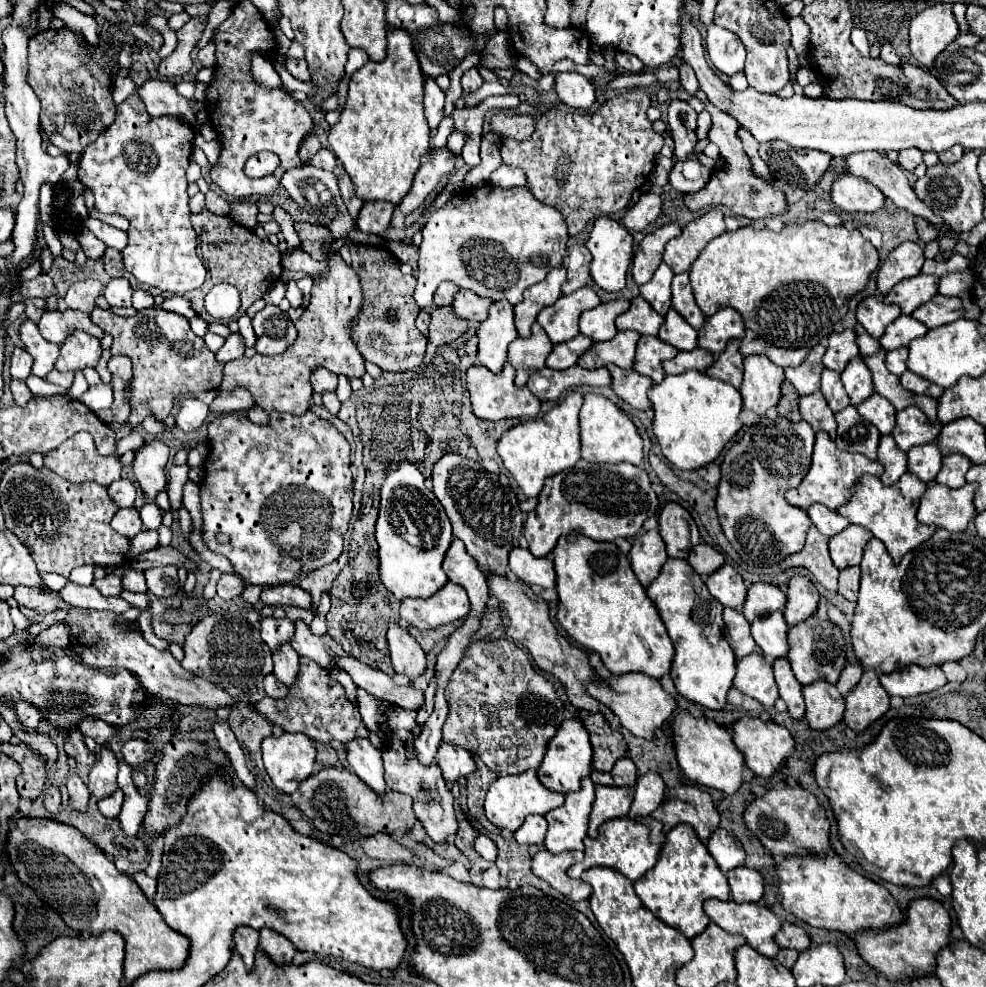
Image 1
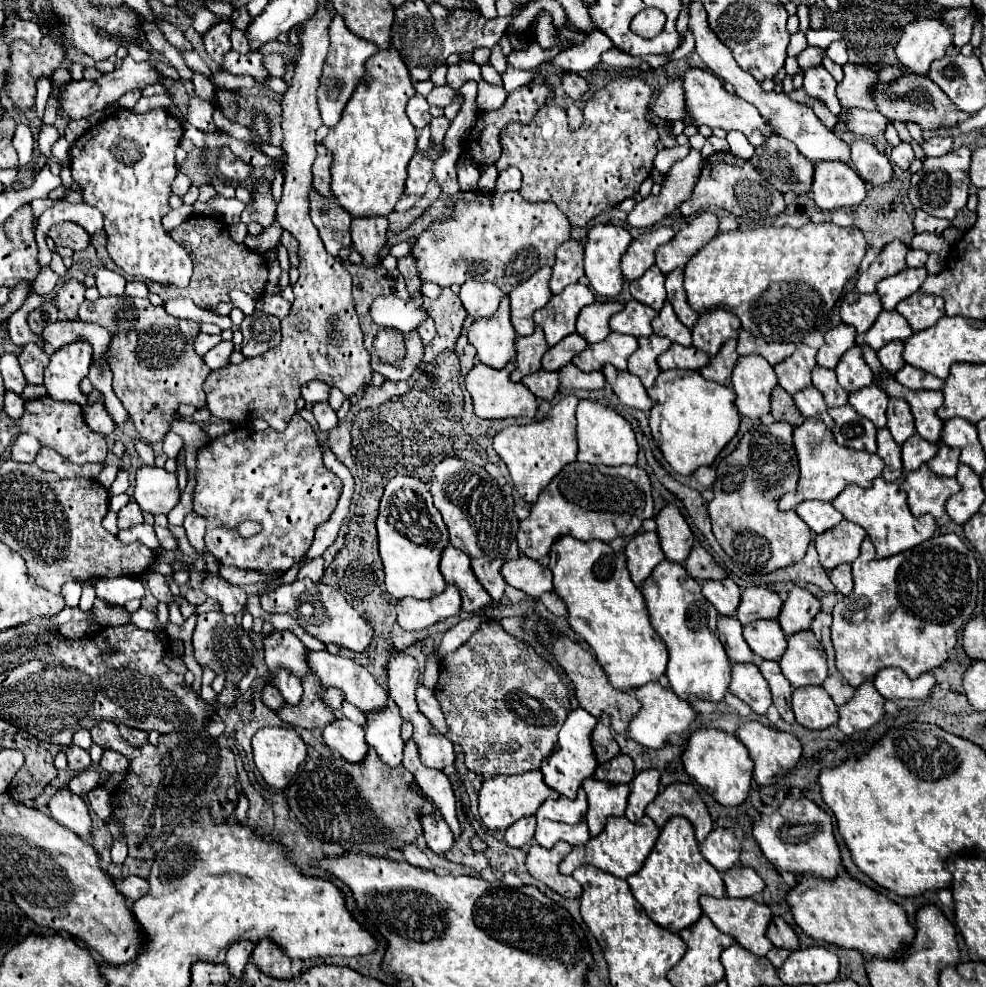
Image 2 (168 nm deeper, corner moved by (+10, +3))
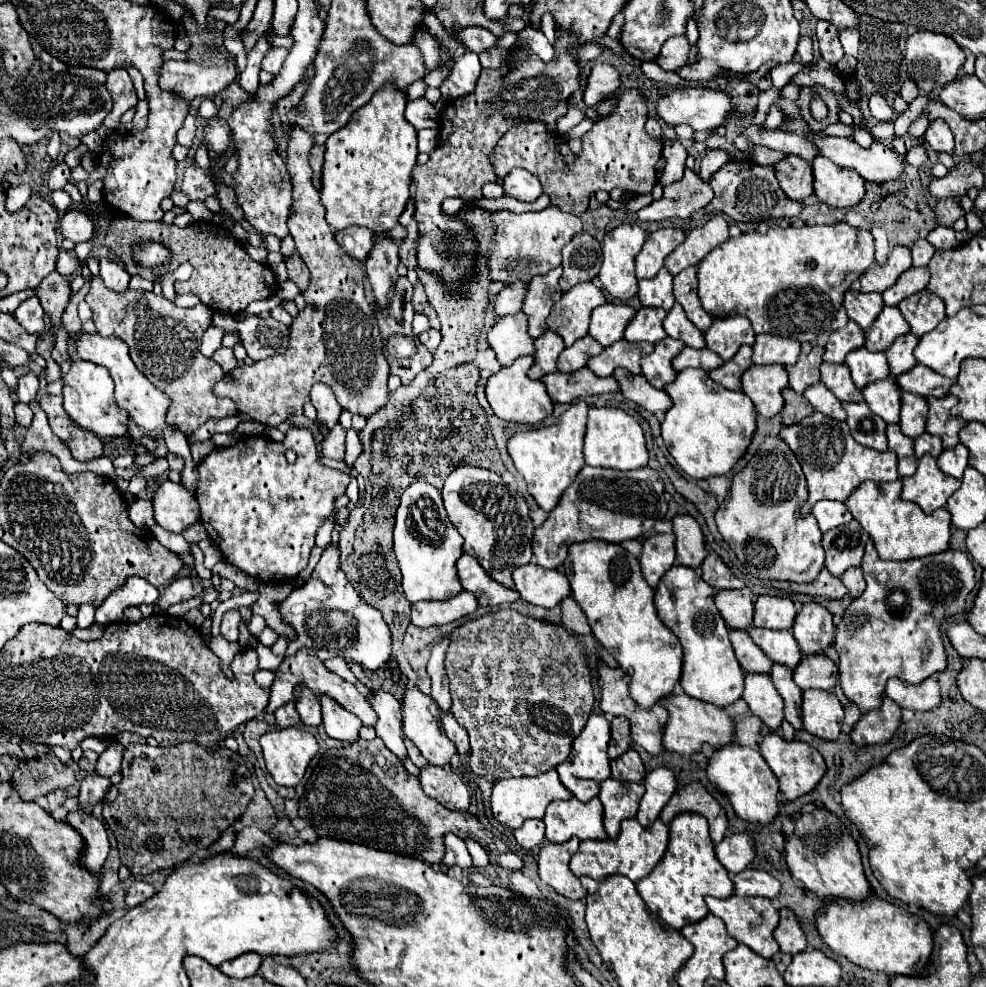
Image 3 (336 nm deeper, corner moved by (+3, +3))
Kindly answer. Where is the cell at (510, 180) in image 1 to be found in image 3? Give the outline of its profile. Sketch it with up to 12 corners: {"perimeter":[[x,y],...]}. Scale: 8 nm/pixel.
{"perimeter":[[513,169],[503,179],[507,195],[535,201],[541,183],[525,169]]}

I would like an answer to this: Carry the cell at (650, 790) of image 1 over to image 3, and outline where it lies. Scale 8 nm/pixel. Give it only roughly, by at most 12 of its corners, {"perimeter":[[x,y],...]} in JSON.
{"perimeter":[[667,767],[643,779],[645,795],[637,821],[653,823],[671,799],[677,783]]}

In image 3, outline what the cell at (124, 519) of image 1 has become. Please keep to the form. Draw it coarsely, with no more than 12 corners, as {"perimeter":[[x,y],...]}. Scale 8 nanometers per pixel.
{"perimeter":[[135,499],[129,519],[141,529],[155,525],[151,501]]}

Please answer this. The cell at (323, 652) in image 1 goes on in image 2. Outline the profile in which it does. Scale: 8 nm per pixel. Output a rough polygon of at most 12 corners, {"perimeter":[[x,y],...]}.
{"perimeter":[[310,651],[320,681],[342,689],[364,713],[390,697],[352,659]]}

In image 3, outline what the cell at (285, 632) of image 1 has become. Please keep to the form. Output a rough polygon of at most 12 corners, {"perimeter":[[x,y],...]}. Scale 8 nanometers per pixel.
{"perimeter":[[317,653],[285,657],[269,687],[267,711],[291,701],[297,683],[329,695],[363,725],[375,725],[369,701]]}

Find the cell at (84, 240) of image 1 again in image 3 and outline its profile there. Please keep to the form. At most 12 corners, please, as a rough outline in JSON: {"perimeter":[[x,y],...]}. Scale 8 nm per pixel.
{"perimeter":[[79,209],[59,219],[61,235],[75,245],[93,237],[93,221]]}

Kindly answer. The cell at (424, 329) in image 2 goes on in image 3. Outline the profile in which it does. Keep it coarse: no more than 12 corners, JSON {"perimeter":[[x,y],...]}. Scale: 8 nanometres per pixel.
{"perimeter":[[429,329],[419,341],[433,353],[439,347],[441,333]]}

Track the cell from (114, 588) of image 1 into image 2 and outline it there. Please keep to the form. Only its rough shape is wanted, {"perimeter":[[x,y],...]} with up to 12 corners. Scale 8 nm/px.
{"perimeter":[[136,577],[98,579],[96,597],[124,605],[144,597]]}

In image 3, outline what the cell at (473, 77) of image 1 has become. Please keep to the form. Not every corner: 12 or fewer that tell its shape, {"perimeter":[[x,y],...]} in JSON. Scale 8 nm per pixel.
{"perimeter":[[467,51],[439,87],[455,101],[475,89],[481,63]]}

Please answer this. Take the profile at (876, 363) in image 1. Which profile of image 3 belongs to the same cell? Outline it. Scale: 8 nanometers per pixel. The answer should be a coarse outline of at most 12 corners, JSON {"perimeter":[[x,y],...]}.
{"perimeter":[[955,395],[927,399],[927,433],[945,449],[959,443],[963,419],[953,421]]}

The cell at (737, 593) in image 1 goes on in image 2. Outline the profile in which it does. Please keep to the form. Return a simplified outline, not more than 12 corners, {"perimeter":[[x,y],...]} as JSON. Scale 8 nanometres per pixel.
{"perimeter":[[732,579],[702,583],[702,593],[724,617],[740,605]]}

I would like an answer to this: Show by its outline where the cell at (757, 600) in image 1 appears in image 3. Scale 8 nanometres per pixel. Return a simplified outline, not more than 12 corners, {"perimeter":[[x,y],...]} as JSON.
{"perimeter":[[759,595],[755,627],[791,629],[797,615],[787,597]]}

